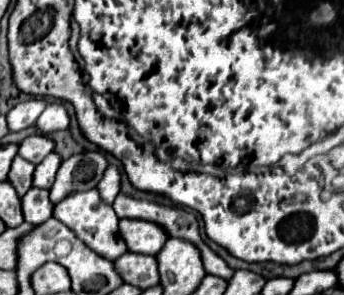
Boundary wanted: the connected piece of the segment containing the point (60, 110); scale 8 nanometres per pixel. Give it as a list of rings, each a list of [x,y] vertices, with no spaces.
[[[49,104],[45,112],[37,118],[35,126],[41,130],[41,134],[47,134],[47,136],[57,130],[65,130],[69,126],[67,110],[61,104]]]

